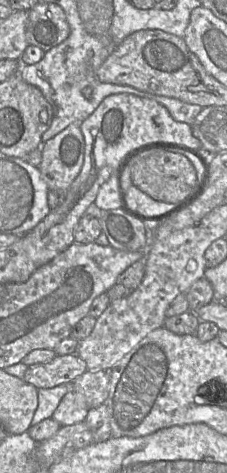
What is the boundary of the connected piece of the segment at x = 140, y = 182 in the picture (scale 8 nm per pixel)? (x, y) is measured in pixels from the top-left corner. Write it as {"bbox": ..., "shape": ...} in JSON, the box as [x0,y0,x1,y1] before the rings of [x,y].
{"bbox":[130,149,200,205],"shape":[[[150,149],[137,155],[130,162],[130,176],[133,185],[151,198],[177,205],[190,198],[200,185],[192,163],[184,155],[169,149]]]}

